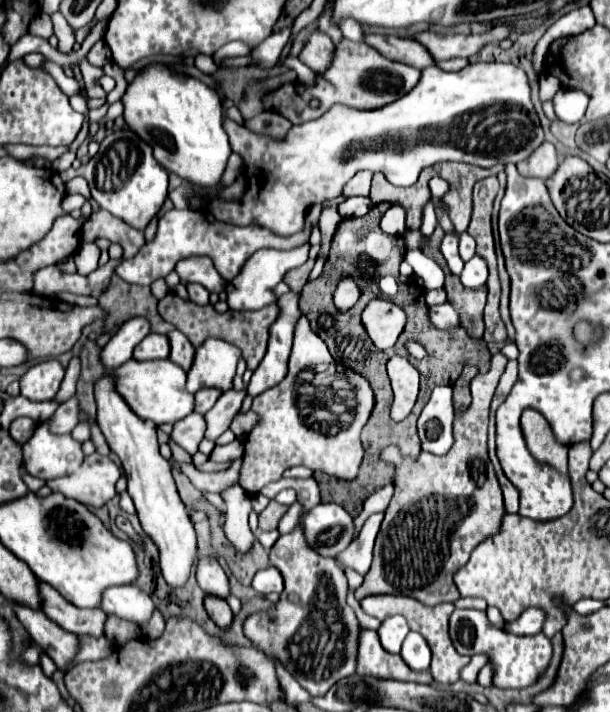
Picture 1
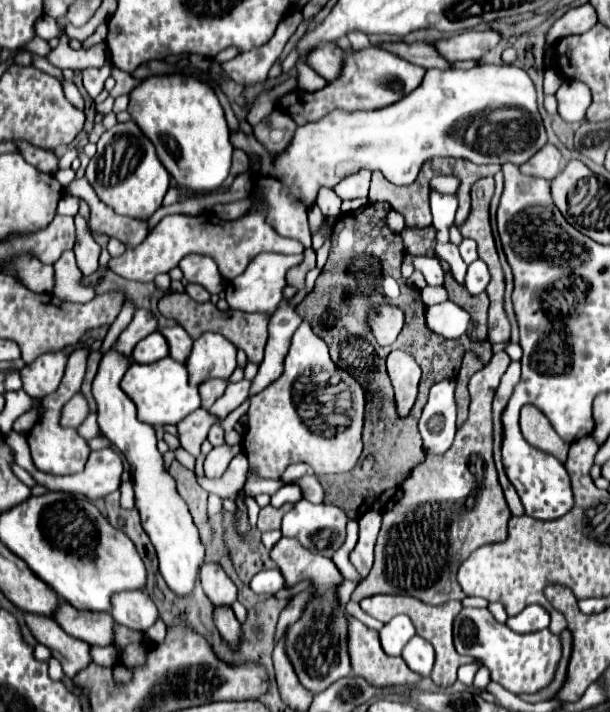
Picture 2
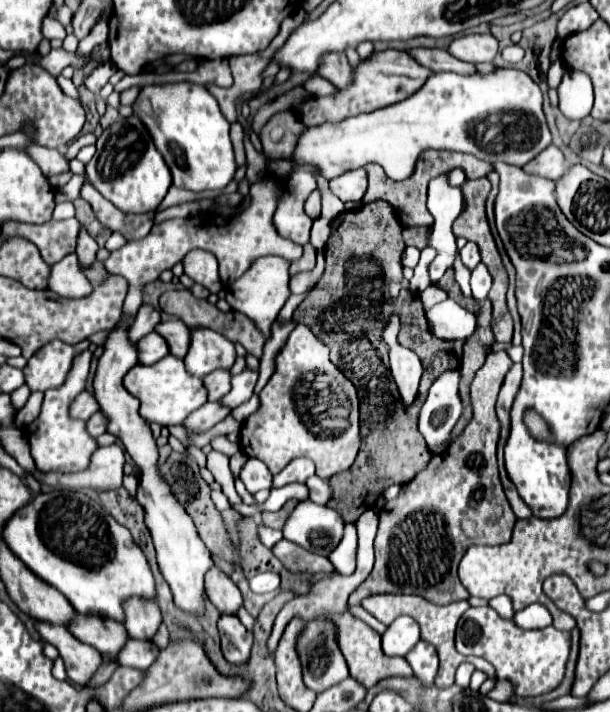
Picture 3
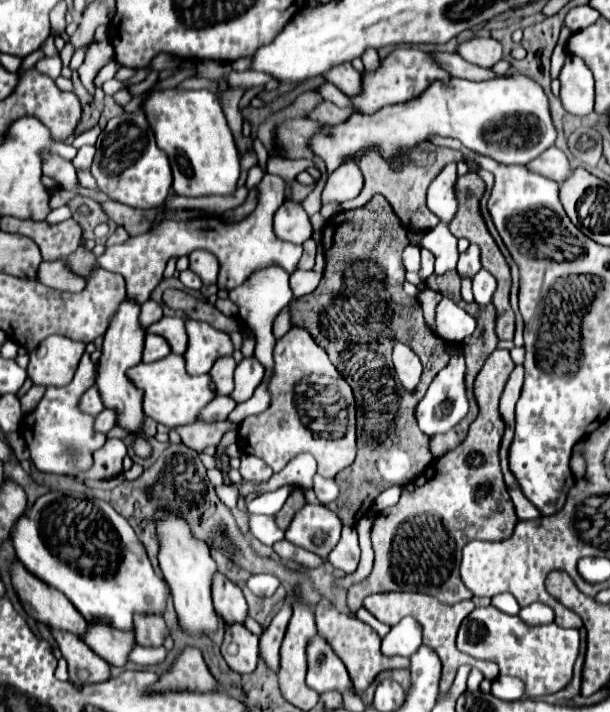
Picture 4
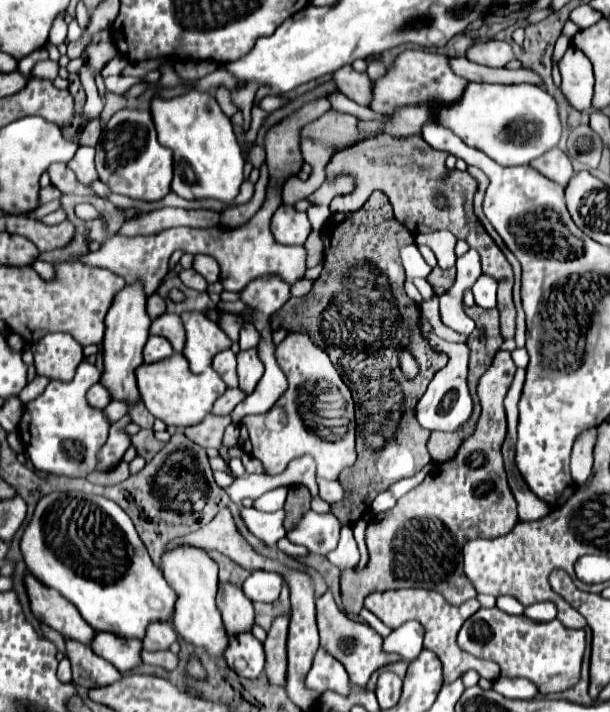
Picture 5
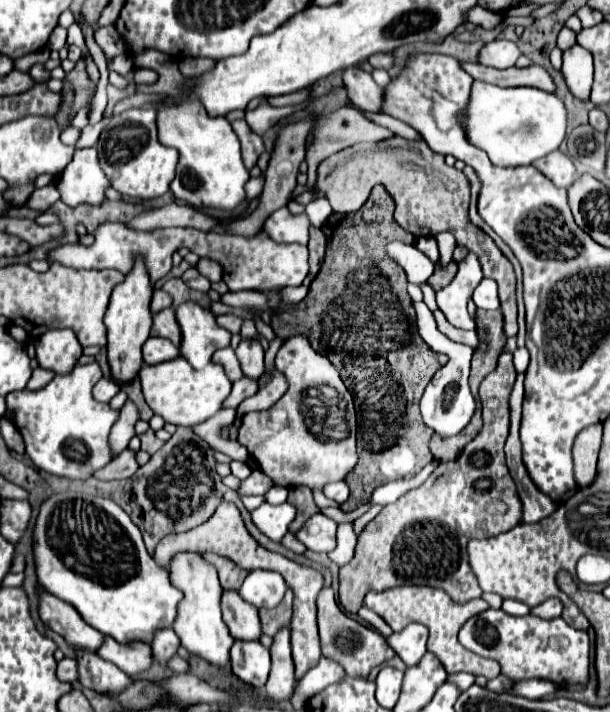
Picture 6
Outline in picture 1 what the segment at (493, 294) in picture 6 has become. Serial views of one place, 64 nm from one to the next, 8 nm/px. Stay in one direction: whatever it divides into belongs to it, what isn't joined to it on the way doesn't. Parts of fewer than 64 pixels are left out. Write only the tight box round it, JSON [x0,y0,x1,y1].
[460,256,488,288]

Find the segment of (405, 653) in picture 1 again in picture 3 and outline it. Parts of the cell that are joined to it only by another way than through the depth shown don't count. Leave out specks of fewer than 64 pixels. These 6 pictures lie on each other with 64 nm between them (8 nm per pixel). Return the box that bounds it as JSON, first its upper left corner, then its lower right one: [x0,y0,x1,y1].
[406,640,438,686]

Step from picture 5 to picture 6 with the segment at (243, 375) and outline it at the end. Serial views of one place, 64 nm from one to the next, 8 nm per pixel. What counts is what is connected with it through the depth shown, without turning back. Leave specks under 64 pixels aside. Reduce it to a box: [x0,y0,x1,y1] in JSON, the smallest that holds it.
[236,340,264,380]

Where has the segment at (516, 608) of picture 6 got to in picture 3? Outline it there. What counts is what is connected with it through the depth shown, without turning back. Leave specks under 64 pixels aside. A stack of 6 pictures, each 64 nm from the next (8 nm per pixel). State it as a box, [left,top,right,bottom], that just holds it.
[490,596,514,620]

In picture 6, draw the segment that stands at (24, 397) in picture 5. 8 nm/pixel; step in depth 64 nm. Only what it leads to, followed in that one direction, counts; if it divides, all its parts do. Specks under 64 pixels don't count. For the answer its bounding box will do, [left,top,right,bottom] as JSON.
[26,368,54,390]

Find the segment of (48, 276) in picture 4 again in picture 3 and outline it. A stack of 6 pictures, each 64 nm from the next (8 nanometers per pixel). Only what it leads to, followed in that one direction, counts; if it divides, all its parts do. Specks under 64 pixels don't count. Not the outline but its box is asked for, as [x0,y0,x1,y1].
[50,252,92,298]

